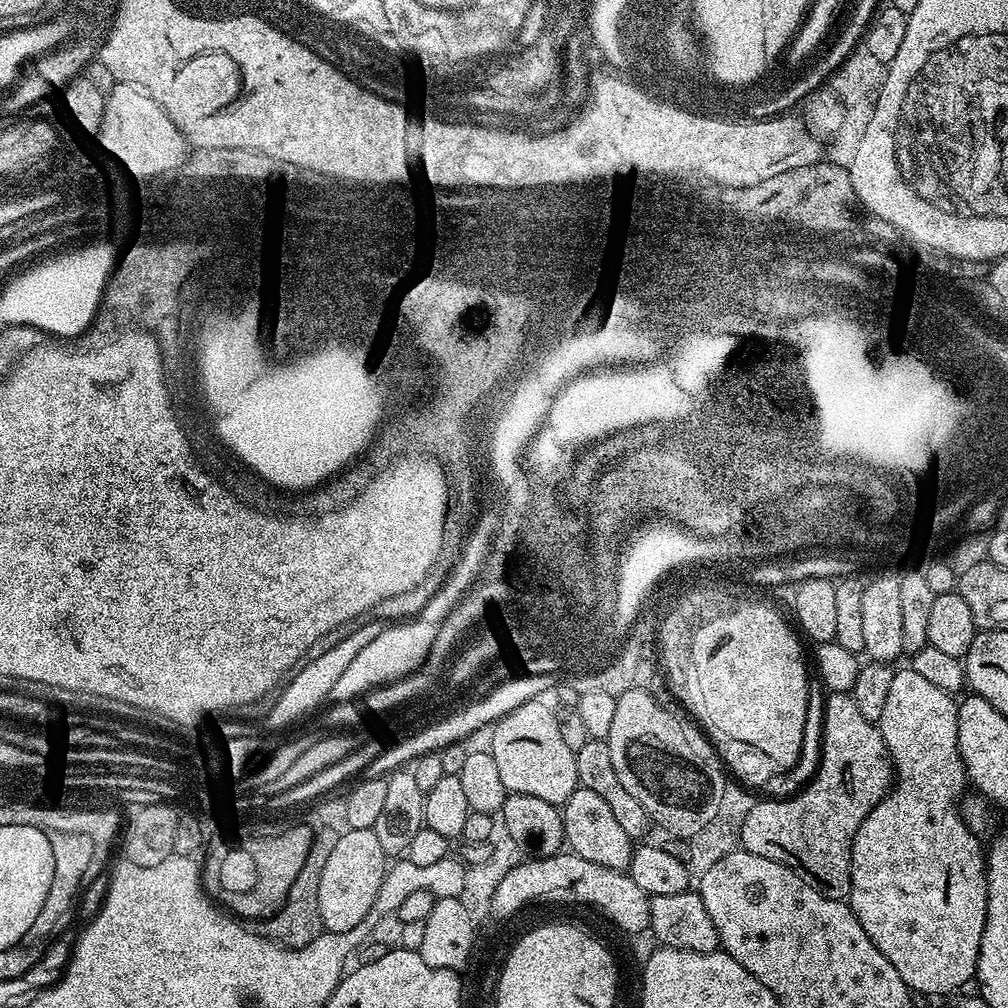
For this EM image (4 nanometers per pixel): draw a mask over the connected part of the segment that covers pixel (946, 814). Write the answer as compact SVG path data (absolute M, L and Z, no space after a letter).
M910 666L894 671L890 695L878 722L892 760L894 786L882 802L866 814L852 843L852 889L847 903L851 904L858 922L862 922L862 930L866 930L870 942L874 942L874 946L886 954L890 966L898 970L898 978L902 978L913 993L921 992L924 996L956 992L975 977L982 930L986 926L986 852L982 844L980 848L981 837L968 827L958 807L958 797L966 788L966 777L958 750L957 707L957 701L949 693L914 674Z

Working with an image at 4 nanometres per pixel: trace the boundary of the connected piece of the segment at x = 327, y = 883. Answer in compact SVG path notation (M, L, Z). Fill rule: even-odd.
M370 828L349 829L342 833L323 867L318 887L318 909L321 910L323 927L330 932L354 930L354 926L366 918L370 906L374 906L385 871L385 854Z

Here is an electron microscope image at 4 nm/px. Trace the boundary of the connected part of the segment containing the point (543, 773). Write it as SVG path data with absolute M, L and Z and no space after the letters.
M543 699L526 702L491 725L494 746L491 754L502 777L505 793L530 794L562 806L579 785L576 754L566 746L558 730L557 713Z

